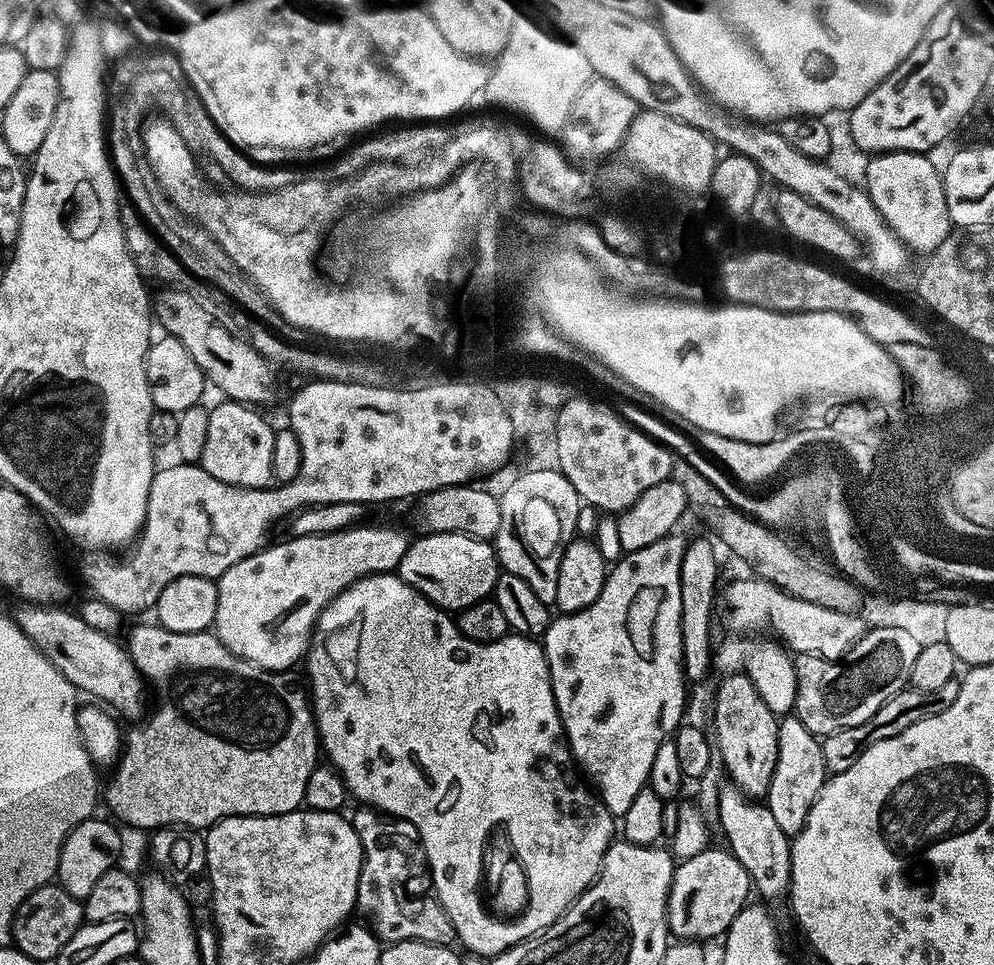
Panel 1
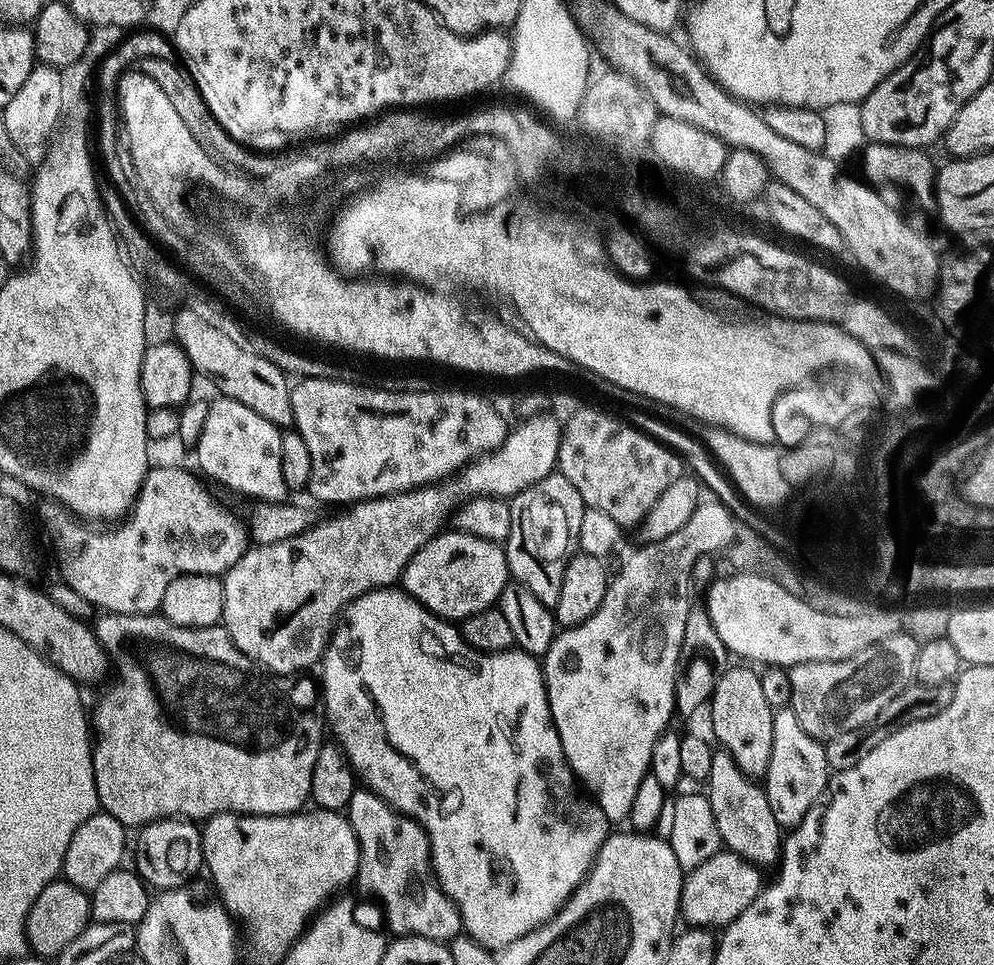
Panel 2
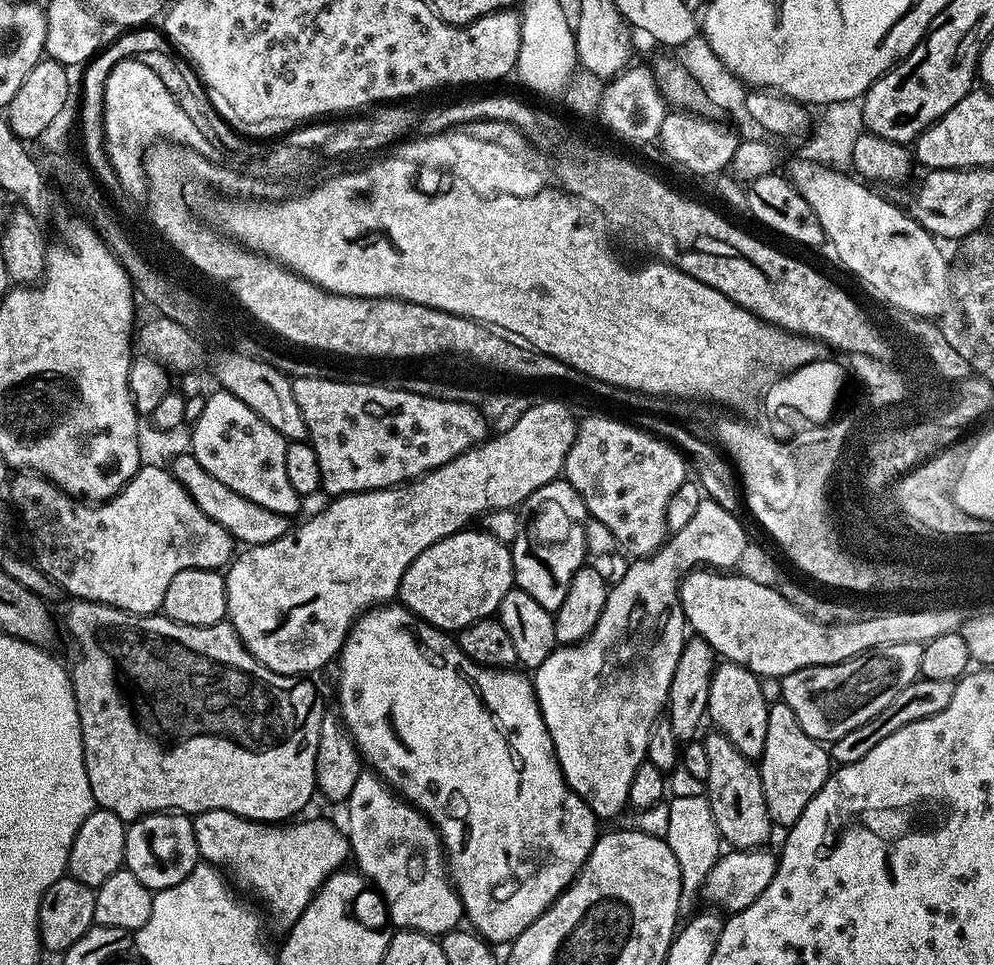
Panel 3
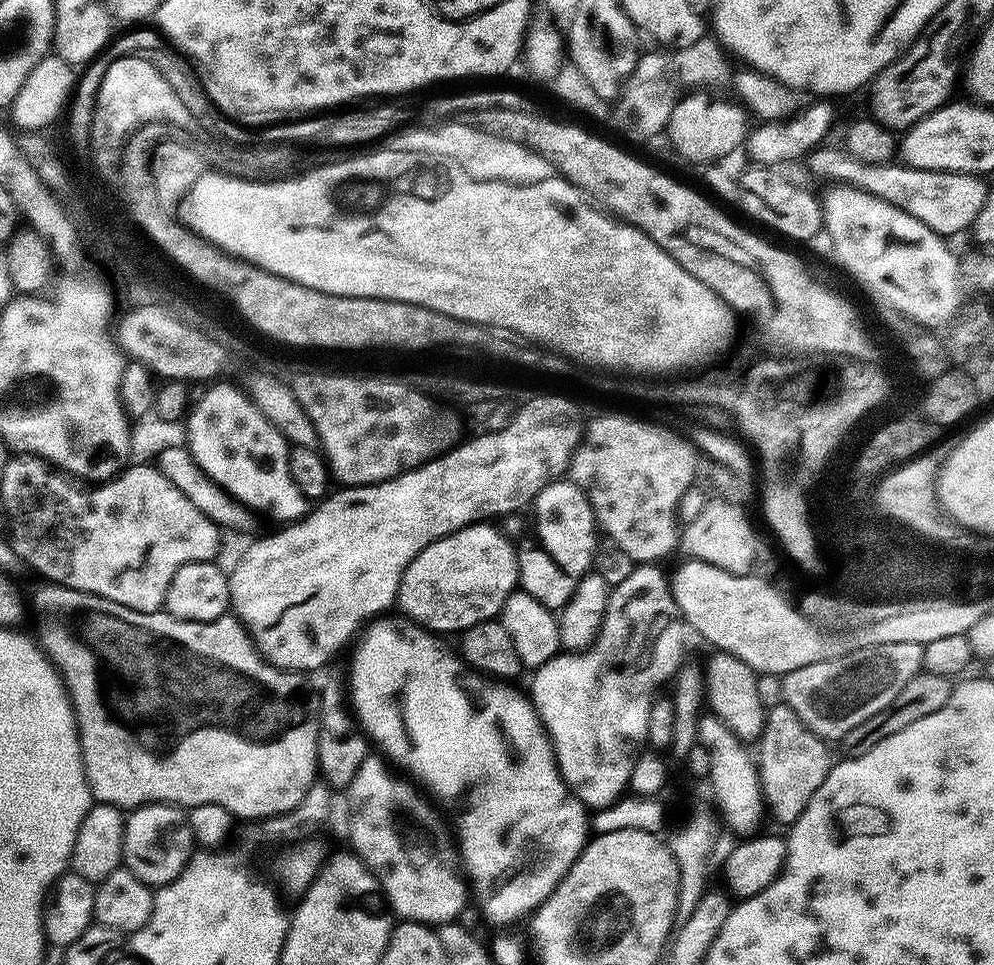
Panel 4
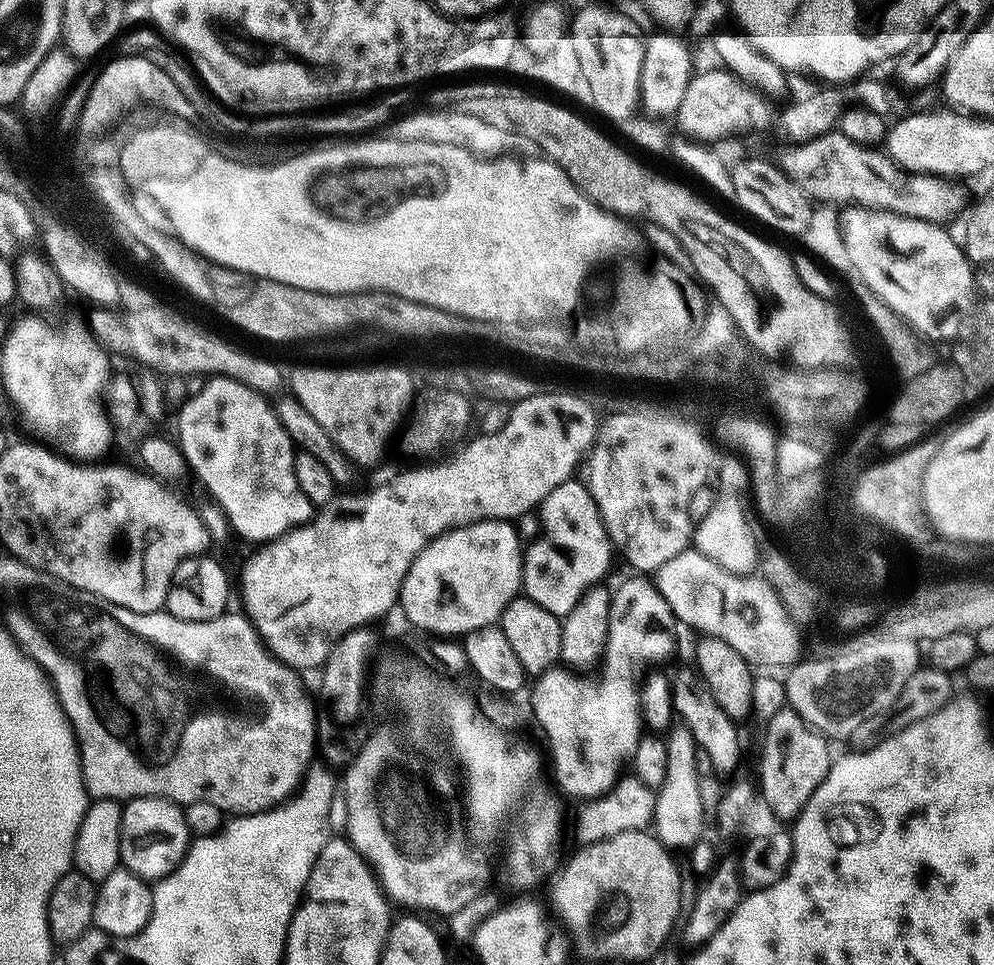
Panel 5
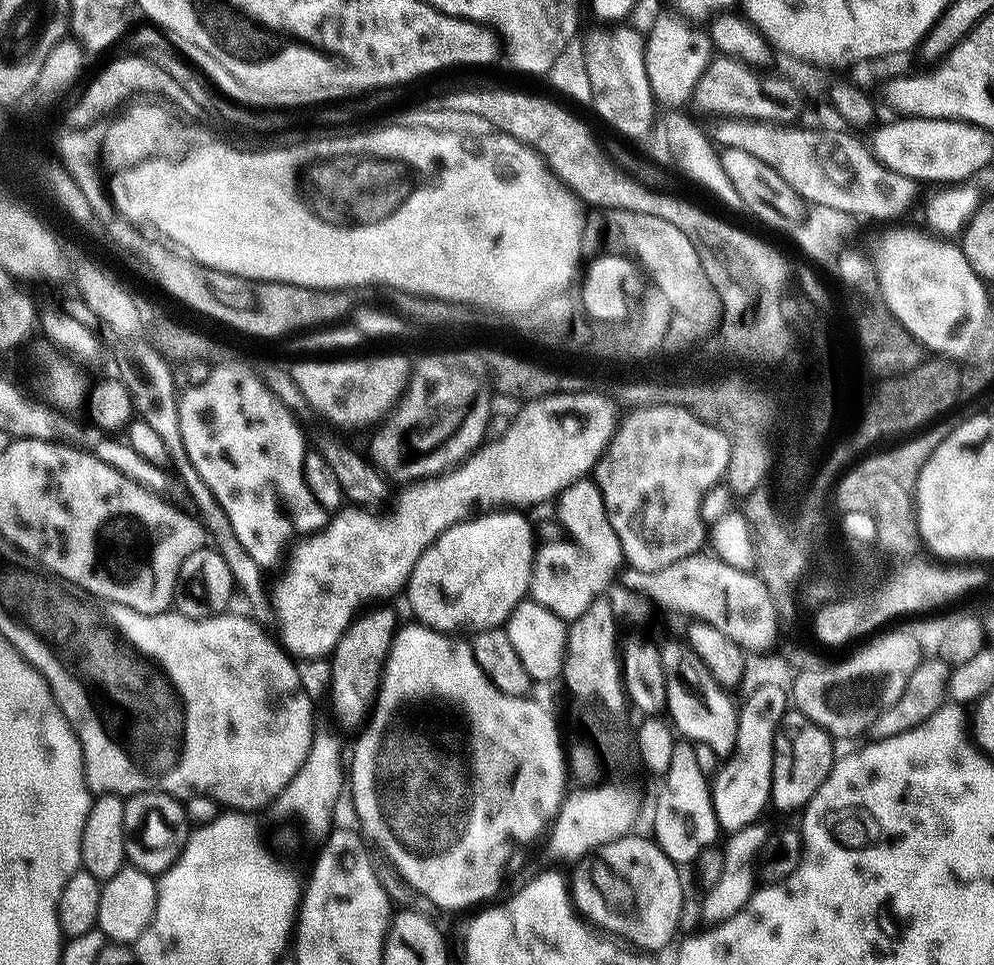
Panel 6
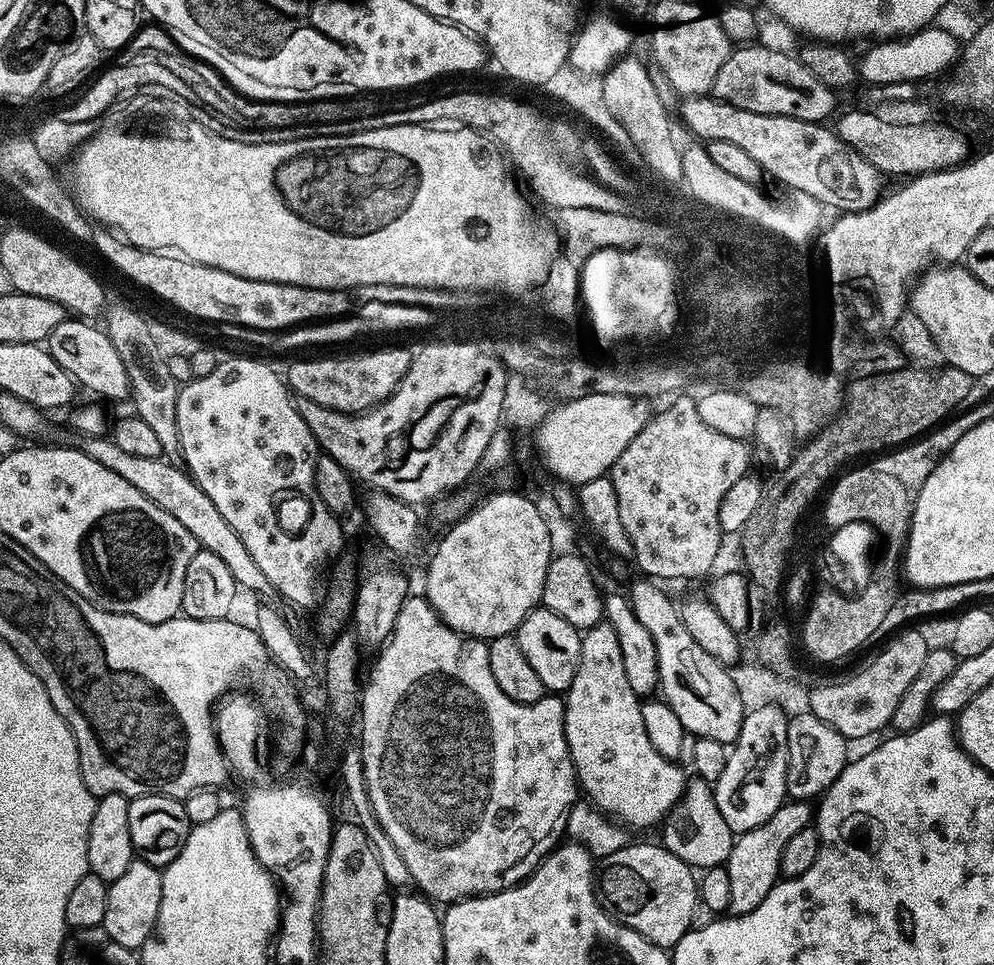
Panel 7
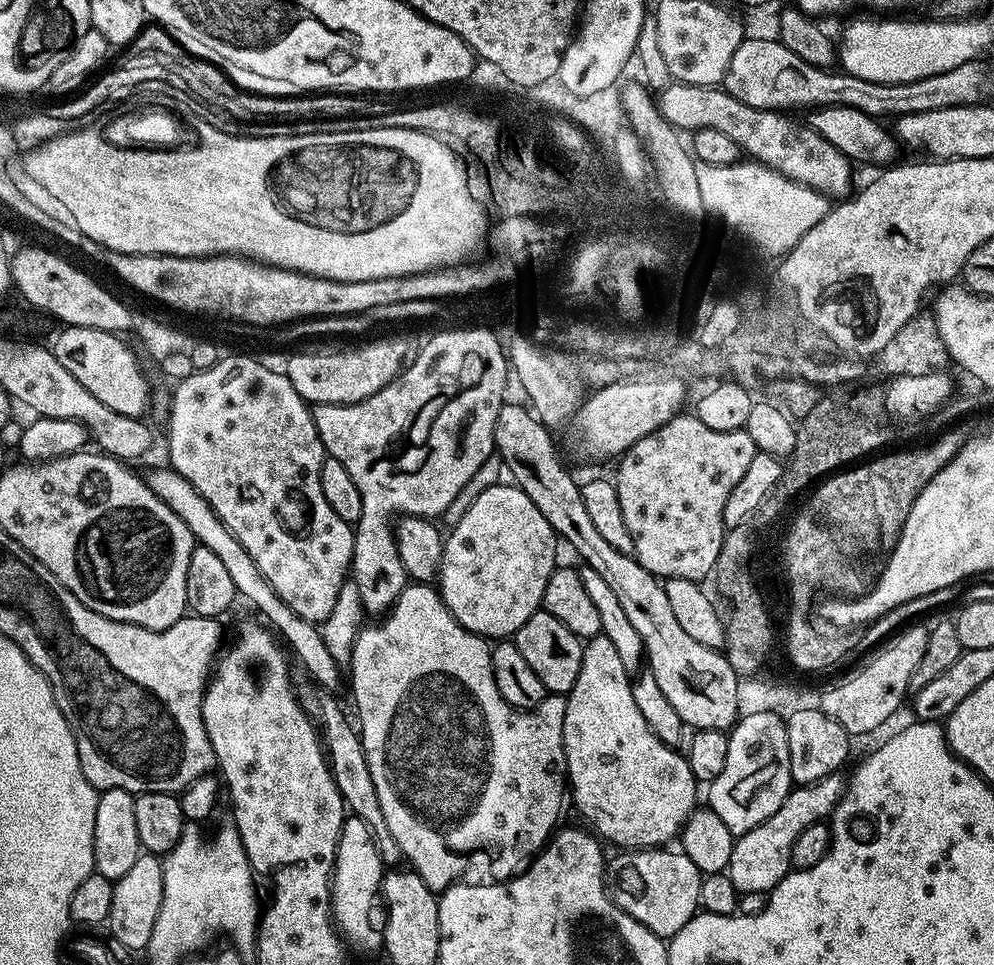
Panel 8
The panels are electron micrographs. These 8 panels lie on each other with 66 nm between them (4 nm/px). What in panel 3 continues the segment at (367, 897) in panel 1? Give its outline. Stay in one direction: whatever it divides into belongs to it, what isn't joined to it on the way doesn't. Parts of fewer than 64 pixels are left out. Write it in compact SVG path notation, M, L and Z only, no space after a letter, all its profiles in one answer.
M361 771L354 784L353 790L350 791L346 801L346 808L348 808L348 828L346 827L346 835L350 845L350 856L354 861L356 860L355 867L358 869L361 876L369 885L372 884L378 891L384 895L384 900L388 903L388 916L397 925L395 926L400 930L407 930L410 932L424 932L427 936L433 938L443 937L445 932L453 931L457 927L456 924L462 920L464 916L464 906L460 902L460 893L452 886L451 879L446 871L445 861L442 859L442 845L440 843L440 835L435 828L432 827L432 821L420 811L419 808L408 803L407 800L401 798L389 785L385 784L379 776L373 774L371 771Z

